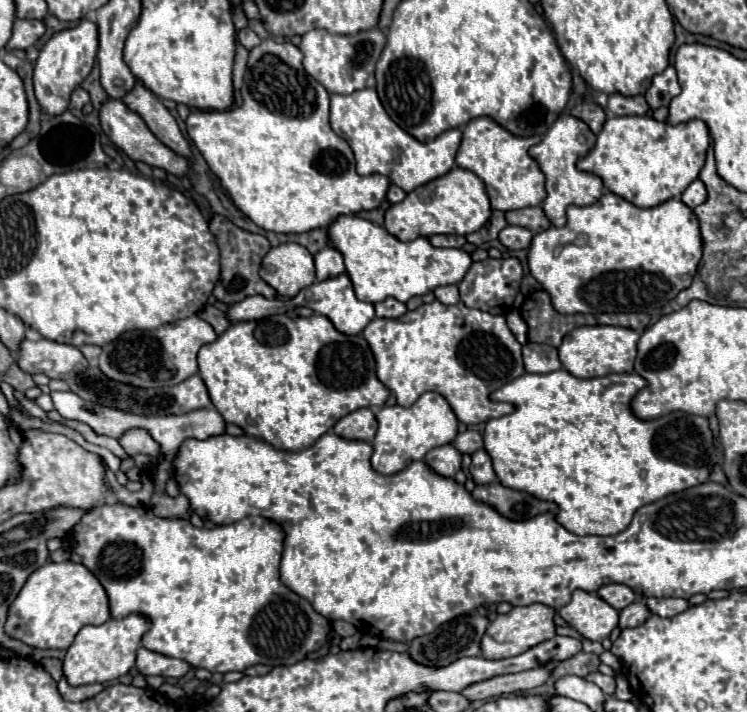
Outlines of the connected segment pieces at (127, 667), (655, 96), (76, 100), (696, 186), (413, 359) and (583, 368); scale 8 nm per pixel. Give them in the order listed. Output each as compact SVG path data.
M130 614L122 620L110 618L100 626L84 626L74 638L64 658L64 674L70 686L82 686L94 682L104 684L128 674L134 668L136 650L148 628L150 628L150 620L142 614Z
M668 66L662 74L656 74L652 80L652 86L646 92L646 100L652 110L660 106L668 106L674 96L680 94L680 84L678 84L678 74L674 66Z
M78 86L74 92L72 92L72 98L70 98L70 104L74 106L74 108L82 108L86 102L90 100L90 94L82 88L82 86Z
M694 180L694 182L684 190L684 194L682 194L682 202L684 202L686 206L690 206L690 208L700 206L702 202L706 202L706 198L708 198L708 190L706 190L706 186L704 186L702 180Z
M434 300L432 304L424 304L412 312L406 312L402 318L396 318L396 320L374 318L364 328L362 334L368 340L372 354L376 358L378 380L392 390L400 406L412 406L424 392L438 392L450 402L458 420L468 426L480 424L504 414L512 414L516 410L516 406L508 402L494 402L490 398L494 390L498 390L506 382L512 382L514 378L526 372L522 362L522 346L508 330L504 316L492 316L482 310L466 308L464 302L446 306Z
M582 326L566 334L560 352L562 366L576 378L598 378L616 372L634 372L636 344L640 334L622 326Z

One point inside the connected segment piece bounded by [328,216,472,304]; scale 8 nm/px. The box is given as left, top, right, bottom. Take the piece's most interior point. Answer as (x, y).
(379, 265)

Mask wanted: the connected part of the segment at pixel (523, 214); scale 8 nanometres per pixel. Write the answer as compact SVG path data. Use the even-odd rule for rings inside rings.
M540 206L510 210L510 212L506 212L506 220L508 220L508 224L516 224L516 226L524 226L524 228L532 230L532 234L540 234L542 230L548 230L552 226Z

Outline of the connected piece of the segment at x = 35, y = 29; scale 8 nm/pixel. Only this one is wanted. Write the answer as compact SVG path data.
M16 20L12 38L6 44L6 50L26 50L36 44L46 32L46 24L42 20Z

